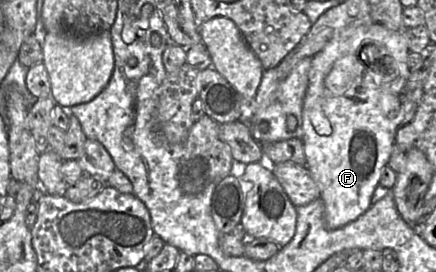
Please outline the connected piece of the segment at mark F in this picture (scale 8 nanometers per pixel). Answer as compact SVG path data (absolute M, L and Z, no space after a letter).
M373 22L368 26L337 30L324 48L312 57L308 74L308 87L306 89L302 106L302 142L306 157L305 166L319 188L319 198L324 203L324 225L328 230L339 229L356 220L372 204L374 190L379 185L381 171L383 167L387 165L395 143L396 131L401 125L400 110L403 103L402 95L404 94L404 88L410 75L407 63L408 52L409 48L405 29L403 31L394 31L386 28L380 23Z

